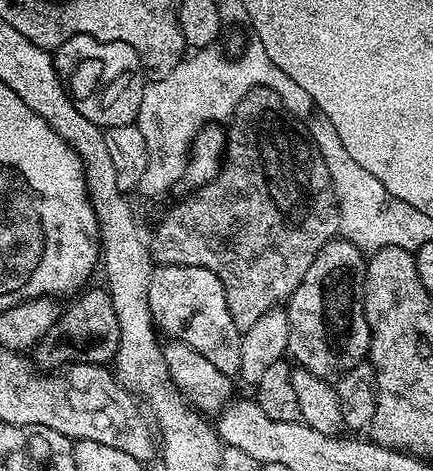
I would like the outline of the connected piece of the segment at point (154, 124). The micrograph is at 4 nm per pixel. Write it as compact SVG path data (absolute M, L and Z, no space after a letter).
M257 37L251 38L242 55L235 59L225 59L218 49L198 49L183 58L176 69L151 78L143 86L136 120L136 126L140 133L144 133L148 145L148 169L142 178L141 190L150 195L162 195L177 183L181 184L190 145L199 131L211 121L229 120L253 87L271 87L293 115L306 117L315 110L314 100L300 89L300 85L296 85L296 81L292 81L292 77L288 77L288 73L284 73L284 69L280 69L280 65L276 65L276 61L272 61L272 57L268 57L268 53L264 53L264 45Z

